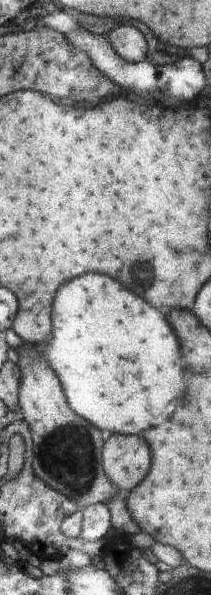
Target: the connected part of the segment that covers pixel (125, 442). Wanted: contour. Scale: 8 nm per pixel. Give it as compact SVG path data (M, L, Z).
M107 434L102 452L105 473L125 495L148 475L152 453L142 437Z

